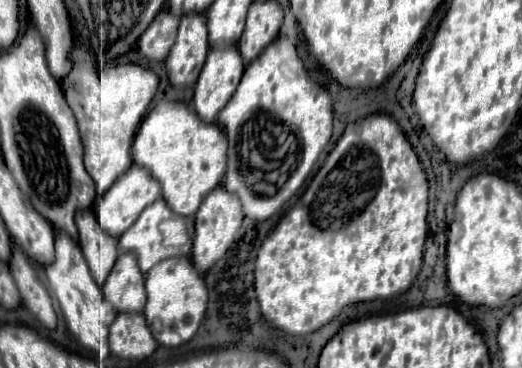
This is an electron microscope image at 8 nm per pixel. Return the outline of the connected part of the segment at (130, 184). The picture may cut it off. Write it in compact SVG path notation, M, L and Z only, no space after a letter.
M133 164L125 174L121 174L117 178L117 182L105 192L103 200L95 202L95 216L99 226L111 234L111 236L121 236L125 230L129 230L137 218L141 216L141 212L155 202L161 196L161 188L157 188L157 180L153 180L153 176L149 176L149 172L145 172L145 168L137 168L137 164Z

